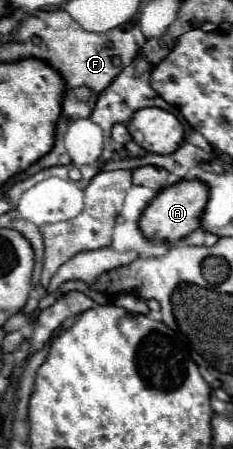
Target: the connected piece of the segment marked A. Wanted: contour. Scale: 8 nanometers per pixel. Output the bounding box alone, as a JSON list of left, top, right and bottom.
[139,180,207,242]

